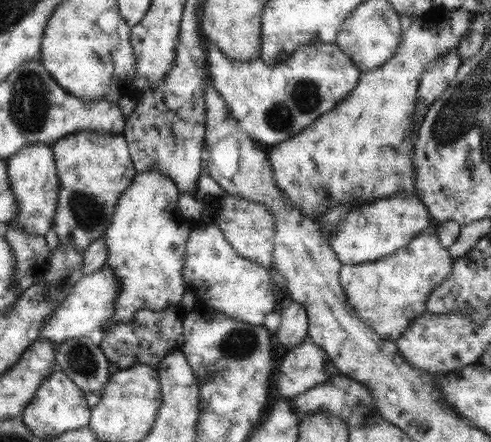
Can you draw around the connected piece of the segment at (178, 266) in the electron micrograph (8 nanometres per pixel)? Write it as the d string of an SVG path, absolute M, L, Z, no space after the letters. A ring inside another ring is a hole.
M156 169L136 172L129 188L121 193L104 235L107 243L107 262L113 270L119 293L111 321L98 335L115 324L133 322L139 310L161 312L169 306L180 306L187 284L183 279L185 250L191 235L192 220L185 220L178 207L180 192L168 175Z

